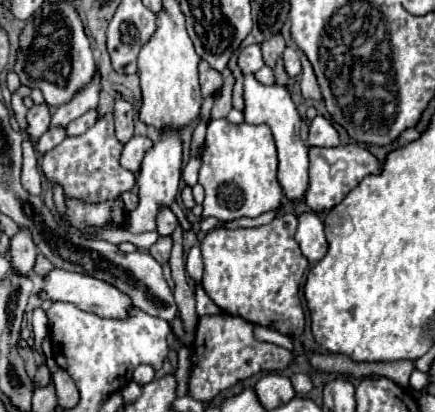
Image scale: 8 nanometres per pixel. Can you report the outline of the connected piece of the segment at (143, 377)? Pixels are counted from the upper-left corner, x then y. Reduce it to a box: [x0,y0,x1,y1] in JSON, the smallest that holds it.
[134,365,156,385]

